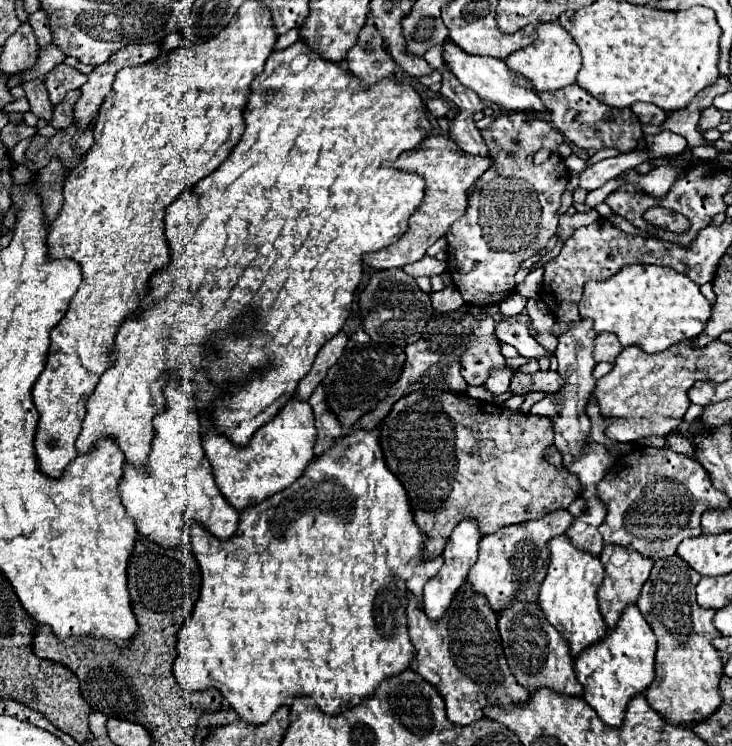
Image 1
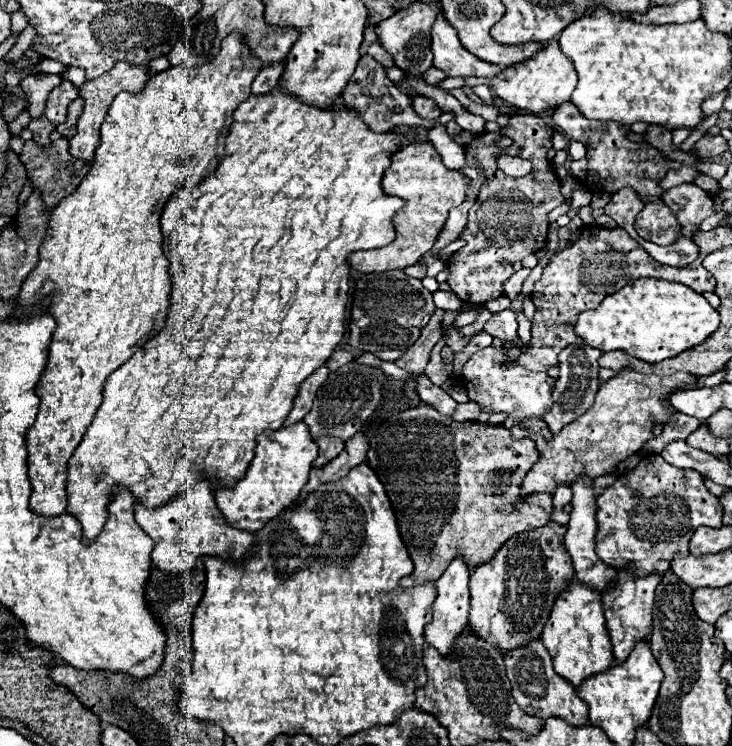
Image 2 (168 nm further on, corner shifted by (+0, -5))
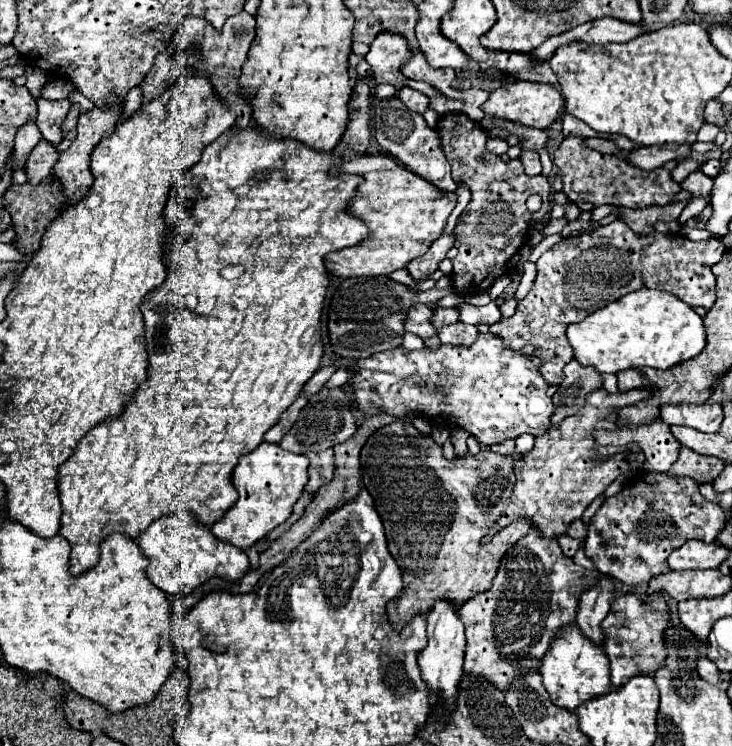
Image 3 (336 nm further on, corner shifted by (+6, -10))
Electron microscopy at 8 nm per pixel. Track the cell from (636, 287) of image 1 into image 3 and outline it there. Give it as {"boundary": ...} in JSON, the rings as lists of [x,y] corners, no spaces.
{"boundary":[[[650,288],[630,292],[630,294],[622,296],[620,300],[586,316],[582,322],[570,324],[566,330],[566,338],[568,338],[570,346],[574,348],[574,358],[582,366],[592,366],[600,374],[604,374],[604,372],[618,374],[622,370],[642,368],[642,366],[650,366],[656,370],[670,370],[672,366],[698,356],[706,346],[702,318],[688,304],[674,298],[674,294],[666,294],[662,290],[650,290]]]}

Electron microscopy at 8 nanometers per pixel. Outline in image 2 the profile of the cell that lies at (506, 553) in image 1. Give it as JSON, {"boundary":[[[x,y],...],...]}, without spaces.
{"boundary":[[[550,521],[548,525],[540,529],[522,531],[510,537],[510,541],[506,541],[498,549],[496,557],[472,569],[470,573],[470,625],[474,633],[478,633],[478,637],[484,637],[486,641],[500,645],[502,653],[506,653],[508,649],[526,645],[528,641],[532,641],[532,637],[540,637],[544,621],[548,619],[548,613],[552,611],[552,601],[574,577],[574,567],[564,547],[566,529],[568,529],[566,525]]]}

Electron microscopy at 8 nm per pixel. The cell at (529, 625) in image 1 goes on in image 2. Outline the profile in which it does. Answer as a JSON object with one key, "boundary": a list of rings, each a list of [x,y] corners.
{"boundary":[[[540,637],[532,639],[524,647],[506,651],[504,653],[504,661],[506,661],[508,679],[512,683],[512,697],[516,699],[516,703],[526,713],[532,713],[532,715],[536,715],[540,719],[562,717],[570,725],[584,725],[584,723],[588,723],[588,705],[578,697],[576,687],[554,671],[552,657],[550,657],[550,653],[544,647]]]}

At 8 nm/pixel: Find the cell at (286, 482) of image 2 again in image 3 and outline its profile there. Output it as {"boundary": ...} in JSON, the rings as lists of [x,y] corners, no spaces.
{"boundary":[[[262,442],[254,452],[240,458],[232,472],[232,486],[238,492],[238,502],[218,520],[210,530],[212,534],[240,550],[248,550],[278,524],[286,522],[292,506],[302,496],[308,482],[308,458],[282,450],[278,444]]]}

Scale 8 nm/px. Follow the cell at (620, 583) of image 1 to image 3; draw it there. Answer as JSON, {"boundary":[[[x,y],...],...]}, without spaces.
{"boundary":[[[624,594],[612,602],[612,608],[602,622],[602,628],[606,634],[604,652],[610,660],[614,688],[620,688],[636,674],[654,676],[654,672],[664,666],[666,660],[664,630],[668,622],[670,622],[670,608],[662,600],[662,596],[656,596],[650,602],[640,602],[634,594]]]}

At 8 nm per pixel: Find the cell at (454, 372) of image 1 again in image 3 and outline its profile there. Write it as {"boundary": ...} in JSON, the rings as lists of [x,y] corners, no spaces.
{"boundary":[[[462,322],[436,328],[436,332],[438,332],[438,338],[440,338],[444,344],[462,344],[462,346],[470,346],[470,344],[478,338],[478,330],[476,330],[474,326],[462,324]]]}

